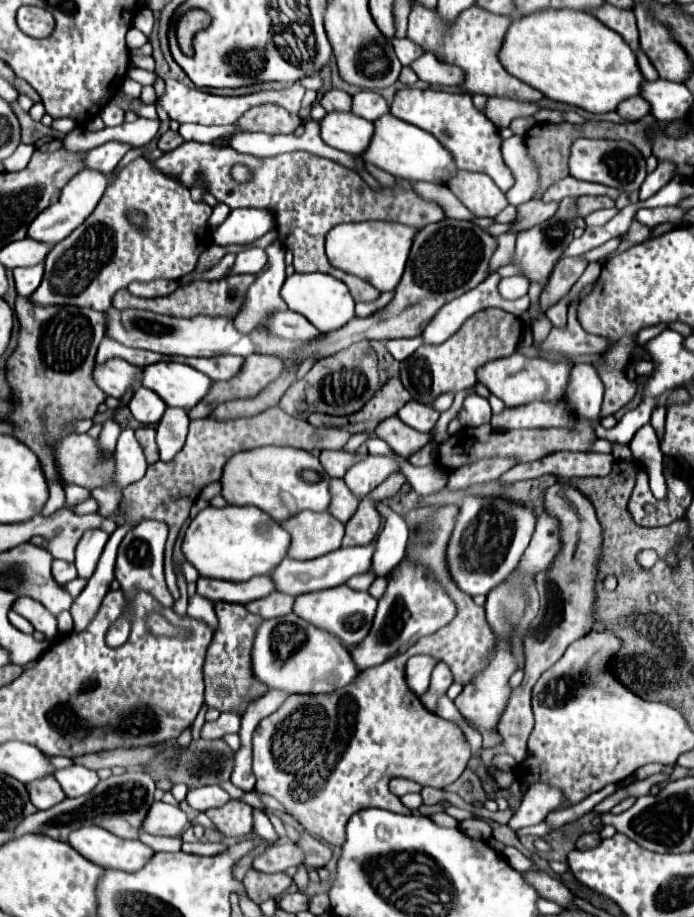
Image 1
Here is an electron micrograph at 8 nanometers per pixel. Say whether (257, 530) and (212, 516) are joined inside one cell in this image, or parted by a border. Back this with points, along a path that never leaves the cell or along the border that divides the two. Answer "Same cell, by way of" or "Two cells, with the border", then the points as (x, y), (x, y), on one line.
Same cell, by way of (240, 530)

